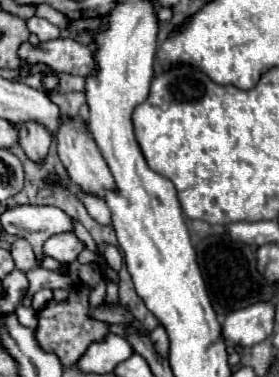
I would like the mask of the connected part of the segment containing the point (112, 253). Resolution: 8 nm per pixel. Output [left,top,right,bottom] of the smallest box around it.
[104,245,122,271]

